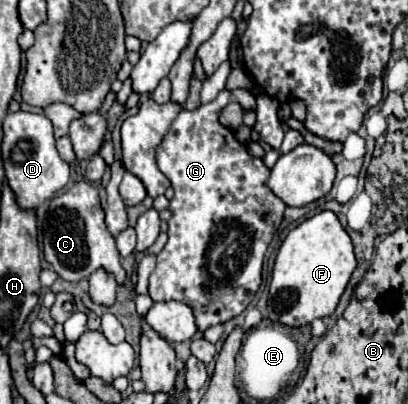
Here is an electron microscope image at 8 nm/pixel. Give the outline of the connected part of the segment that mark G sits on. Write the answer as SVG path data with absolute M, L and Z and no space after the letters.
M223 90L213 102L203 104L195 112L181 110L157 148L159 170L171 180L175 196L171 200L173 216L169 220L169 240L157 254L157 266L149 276L149 296L153 300L177 300L187 304L195 314L199 332L239 316L251 304L261 286L265 252L285 212L283 200L267 186L271 170L261 158L253 158L229 128L219 124L219 112L229 100L231 92Z

